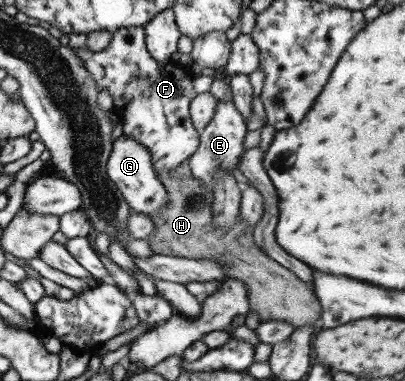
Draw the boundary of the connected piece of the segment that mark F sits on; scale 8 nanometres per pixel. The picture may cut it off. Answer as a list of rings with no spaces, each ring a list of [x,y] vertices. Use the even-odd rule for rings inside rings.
[[[143,26],[120,28],[111,33],[111,38],[106,48],[94,52],[85,47],[73,49],[80,61],[84,62],[84,69],[88,70],[90,78],[94,78],[98,91],[105,89],[112,97],[112,110],[122,122],[123,133],[143,147],[148,149],[152,167],[156,173],[167,173],[180,162],[190,158],[199,145],[199,133],[192,128],[189,119],[189,103],[196,95],[192,87],[193,75],[188,72],[185,65],[172,60],[154,61],[144,43]]]

